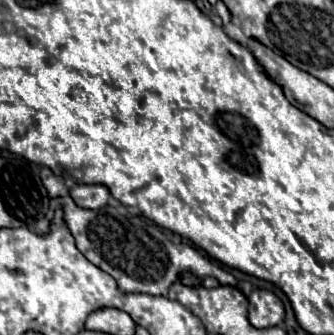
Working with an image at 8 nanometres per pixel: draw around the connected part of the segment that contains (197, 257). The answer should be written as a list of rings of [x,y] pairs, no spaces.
[[[61,197],[53,203],[61,203],[65,207],[65,225],[75,237],[77,249],[85,255],[85,259],[89,259],[101,271],[109,273],[117,281],[117,287],[125,293],[149,293],[165,297],[169,287],[179,281],[183,273],[193,273],[197,279],[211,275],[219,279],[221,285],[237,285],[237,279],[231,273],[223,271],[207,255],[191,247],[191,243],[171,241],[161,227],[143,215],[133,217],[123,205],[111,203],[93,211],[77,207],[71,197]]]

